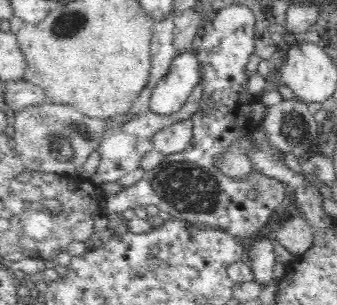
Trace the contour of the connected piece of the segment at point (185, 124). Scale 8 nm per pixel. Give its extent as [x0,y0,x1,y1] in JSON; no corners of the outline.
[152,116,192,156]

